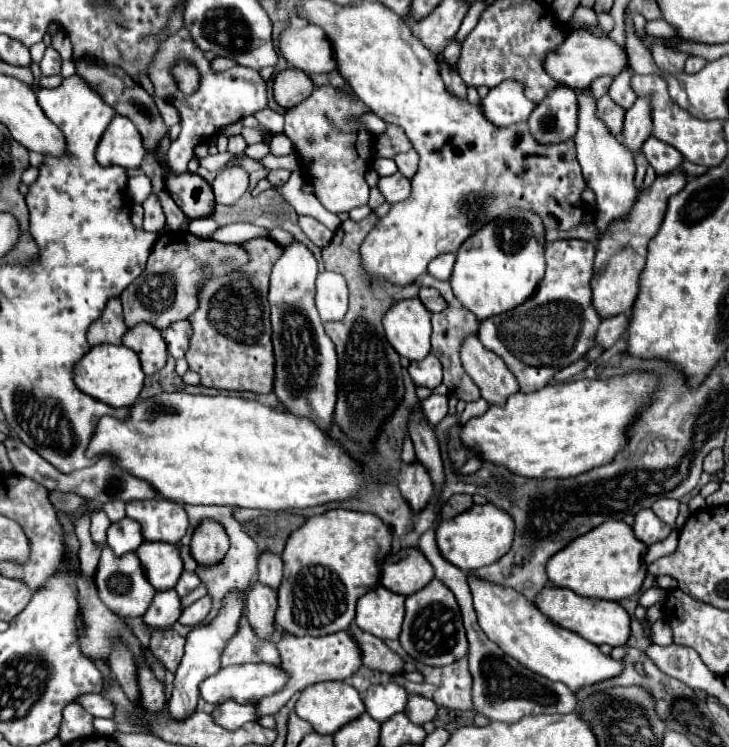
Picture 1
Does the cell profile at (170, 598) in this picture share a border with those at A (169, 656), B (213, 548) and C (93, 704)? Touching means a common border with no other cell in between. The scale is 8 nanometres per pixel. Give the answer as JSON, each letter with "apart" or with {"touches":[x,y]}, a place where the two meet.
{"A":{"touches":[161,628]},"B":"apart","C":"apart"}

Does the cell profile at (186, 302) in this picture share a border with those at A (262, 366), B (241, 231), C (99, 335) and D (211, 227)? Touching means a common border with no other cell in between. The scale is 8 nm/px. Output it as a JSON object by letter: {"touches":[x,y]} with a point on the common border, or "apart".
{"A":{"touches":[219,277]},"B":{"touches":[226,242]},"C":{"touches":[122,312]},"D":{"touches":[198,236]}}

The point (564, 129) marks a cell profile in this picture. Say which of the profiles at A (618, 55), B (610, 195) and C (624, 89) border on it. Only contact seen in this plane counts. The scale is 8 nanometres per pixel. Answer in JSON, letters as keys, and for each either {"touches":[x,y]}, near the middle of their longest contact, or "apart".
{"A":{"touches":[568,86]},"B":{"touches":[576,113]},"C":"apart"}

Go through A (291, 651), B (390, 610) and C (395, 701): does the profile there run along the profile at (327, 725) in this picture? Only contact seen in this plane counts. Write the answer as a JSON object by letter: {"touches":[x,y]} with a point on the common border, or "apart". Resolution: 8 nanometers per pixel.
{"A":{"touches":[322,681]},"B":"apart","C":{"touches":[363,704]}}

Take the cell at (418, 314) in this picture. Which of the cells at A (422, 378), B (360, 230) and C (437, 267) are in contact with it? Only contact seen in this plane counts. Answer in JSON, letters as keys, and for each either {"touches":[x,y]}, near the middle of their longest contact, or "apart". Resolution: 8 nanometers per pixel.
{"A":{"touches":[420,358]},"B":{"touches":[383,327]},"C":"apart"}

